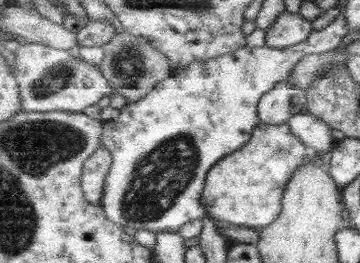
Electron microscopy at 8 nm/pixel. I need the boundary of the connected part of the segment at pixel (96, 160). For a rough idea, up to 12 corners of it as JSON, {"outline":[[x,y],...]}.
{"outline":[[104,144],[87,159],[82,189],[101,206],[114,156]]}

